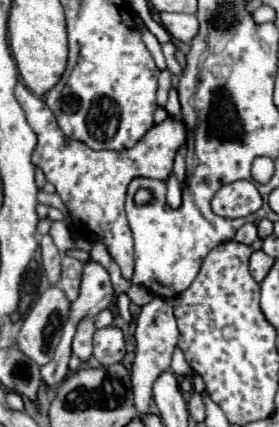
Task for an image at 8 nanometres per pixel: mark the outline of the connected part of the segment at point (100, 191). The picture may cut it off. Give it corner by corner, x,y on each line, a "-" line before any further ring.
22,81
16,85
16,99
26,113
28,125
38,135
38,145
32,153
32,163
40,167
46,175
46,181
56,187
56,193
62,197
64,205
72,215
72,225
78,235
88,241
102,241
114,261
122,269
122,277
130,279
134,271
134,241
132,231
128,231
128,219
124,213
124,199
128,183
138,175
150,175
154,179
168,179
172,173
174,155
180,145
186,143
186,127
182,121
166,119
160,125
154,125
134,147
122,151
94,151
82,141
68,139
56,123
54,113
44,103
42,97
36,97

